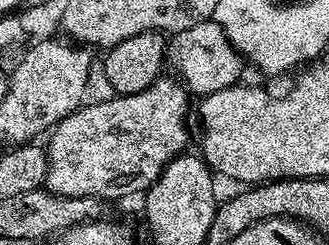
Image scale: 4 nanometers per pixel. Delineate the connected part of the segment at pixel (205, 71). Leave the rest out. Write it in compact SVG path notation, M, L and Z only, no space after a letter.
M214 21L198 23L184 31L174 32L169 39L169 63L179 67L178 74L189 88L190 94L202 97L217 93L226 87L236 86L243 75L244 60L229 41L229 37Z

